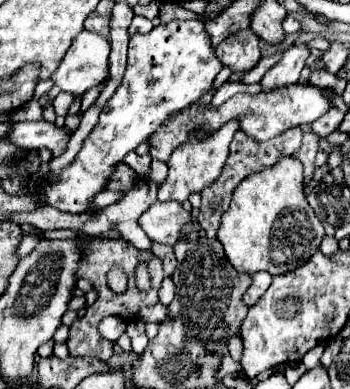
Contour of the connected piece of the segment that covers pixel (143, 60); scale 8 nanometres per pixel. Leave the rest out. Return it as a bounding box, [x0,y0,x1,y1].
[41,20,221,214]

